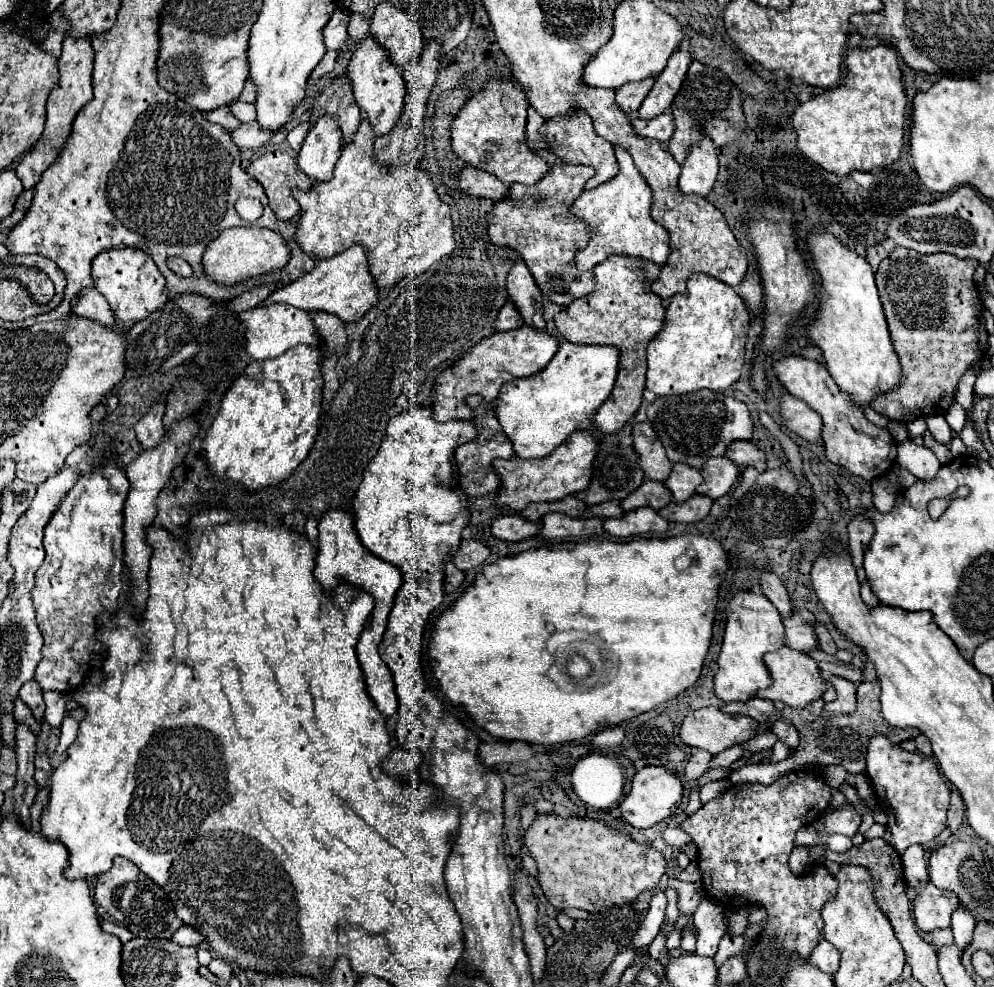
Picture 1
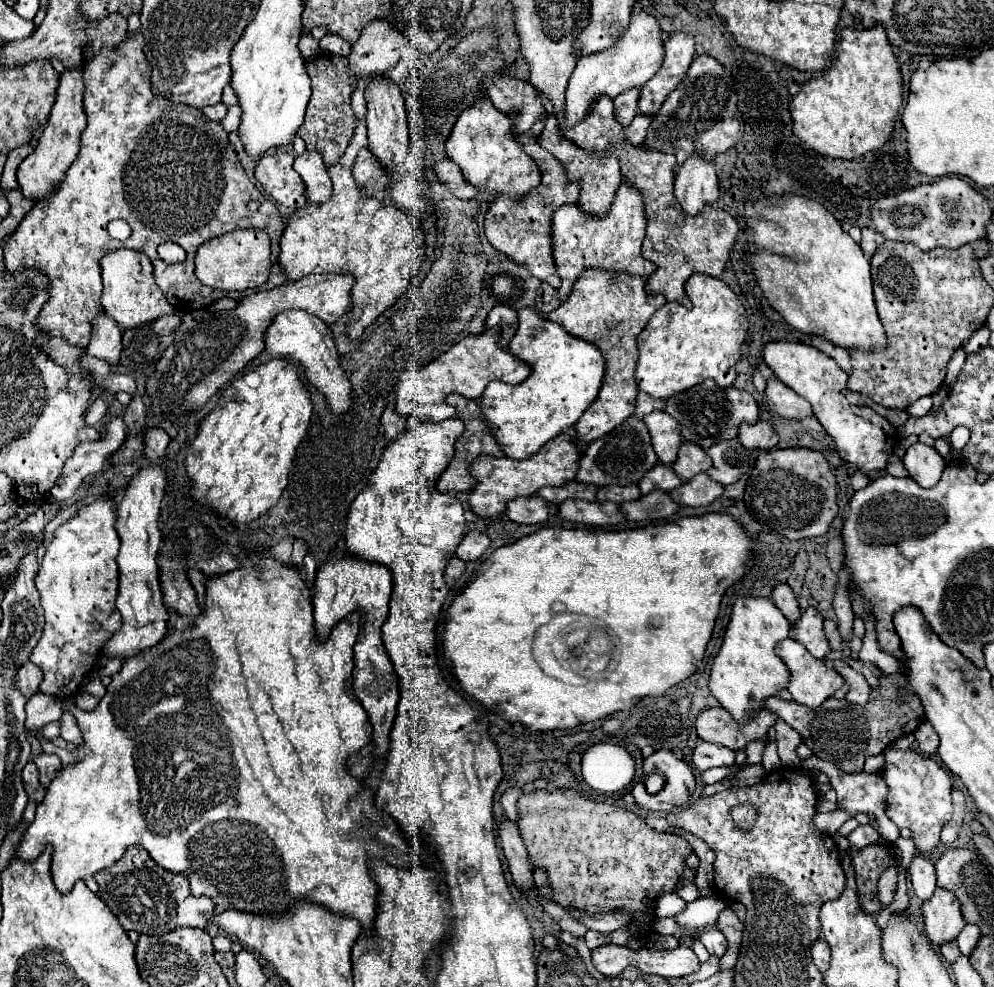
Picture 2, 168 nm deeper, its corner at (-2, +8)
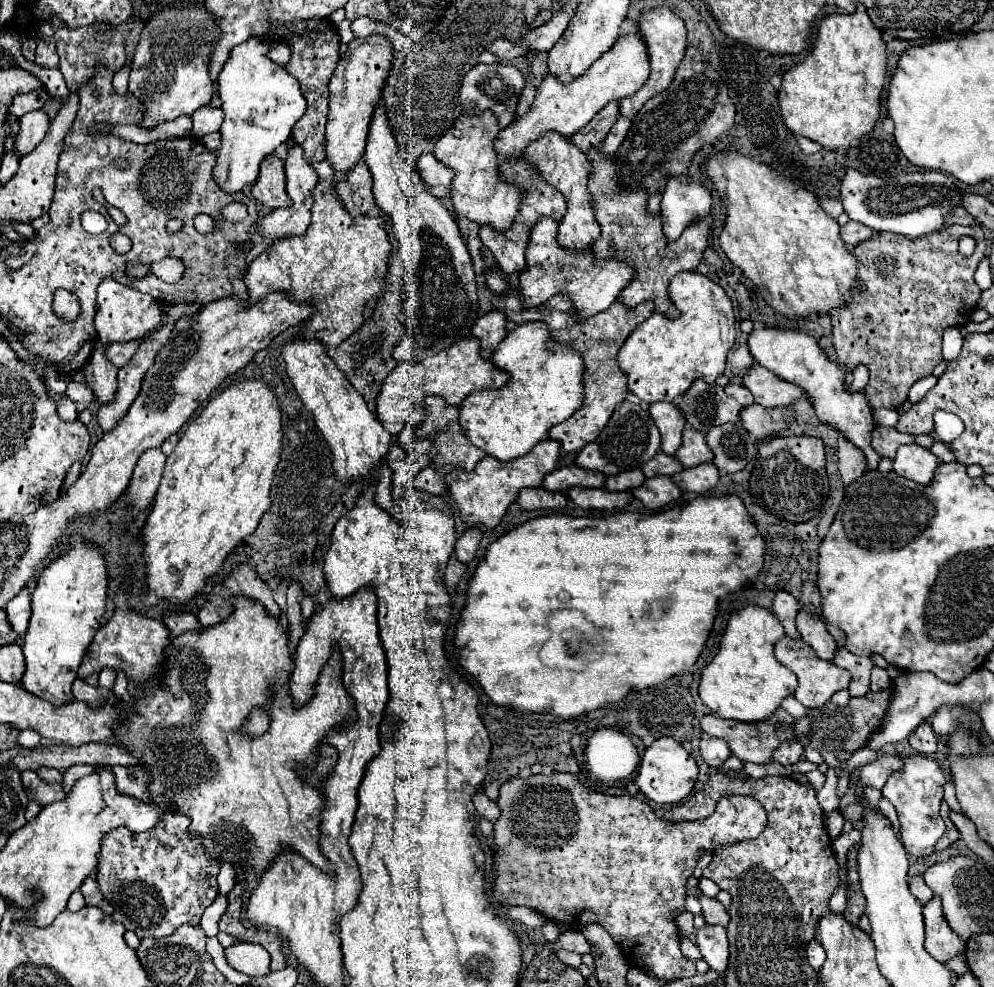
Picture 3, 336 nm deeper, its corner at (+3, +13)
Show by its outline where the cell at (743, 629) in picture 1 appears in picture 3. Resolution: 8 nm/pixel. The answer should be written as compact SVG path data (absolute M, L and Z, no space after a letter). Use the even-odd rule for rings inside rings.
M747 605L741 611L731 613L719 653L703 669L699 683L701 701L723 719L735 719L741 723L759 723L769 719L787 695L797 689L797 677L793 671L777 663L773 649L783 637L779 619L767 609Z

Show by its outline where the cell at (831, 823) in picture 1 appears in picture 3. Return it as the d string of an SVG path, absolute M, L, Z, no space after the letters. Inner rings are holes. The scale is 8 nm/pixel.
M883 755L879 759L875 759L873 763L867 763L861 767L859 771L859 783L871 785L875 789L883 789L883 785L887 783L887 777L895 771L899 771L903 767L903 757L897 755Z

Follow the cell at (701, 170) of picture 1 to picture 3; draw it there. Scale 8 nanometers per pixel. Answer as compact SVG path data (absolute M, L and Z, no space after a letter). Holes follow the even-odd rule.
M669 179L661 199L661 223L667 243L681 237L683 229L699 217L709 215L711 193L701 183L681 183Z

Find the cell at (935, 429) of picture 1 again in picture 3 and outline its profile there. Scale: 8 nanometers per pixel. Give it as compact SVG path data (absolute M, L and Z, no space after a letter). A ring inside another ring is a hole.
M929 375L929 377L921 379L921 381L917 381L917 383L911 387L911 391L909 391L909 401L911 401L911 403L917 403L919 399L923 399L923 395L927 395L927 391L929 391L935 383L937 383L937 377L935 377L935 375Z

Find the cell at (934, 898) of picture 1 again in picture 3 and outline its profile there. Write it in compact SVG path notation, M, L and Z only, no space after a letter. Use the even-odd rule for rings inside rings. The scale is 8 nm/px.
M937 895L923 907L923 917L925 917L925 949L931 957L935 957L941 963L947 963L949 959L957 957L965 949L965 941L957 937L953 929L947 927L943 921L943 911L941 911L941 899Z

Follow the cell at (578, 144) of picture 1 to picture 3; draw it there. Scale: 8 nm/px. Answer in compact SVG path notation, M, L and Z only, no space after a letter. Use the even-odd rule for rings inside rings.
M547 131L541 139L533 141L525 149L525 161L529 165L533 165L551 187L555 187L559 193L563 193L563 197L567 201L567 213L557 229L557 243L569 251L577 251L577 253L589 251L593 247L593 243L599 239L601 227L595 219L593 199L587 189L587 179L593 173L593 167L587 161L585 153L581 153L577 147L573 147L573 143L569 139L561 139L561 137L557 137L557 133Z

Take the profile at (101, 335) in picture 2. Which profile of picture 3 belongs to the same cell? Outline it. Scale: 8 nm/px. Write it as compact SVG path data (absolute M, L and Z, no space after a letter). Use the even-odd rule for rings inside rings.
M97 343L89 363L83 367L83 375L101 405L111 403L117 395L117 371L117 367L109 367L105 351L101 351L101 343Z

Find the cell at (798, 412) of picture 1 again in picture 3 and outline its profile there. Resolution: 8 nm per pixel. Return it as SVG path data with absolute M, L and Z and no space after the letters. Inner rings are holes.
M757 363L743 375L743 385L753 393L755 401L763 407L793 405L803 395L803 389L799 385L783 381L781 377L773 375L769 369Z

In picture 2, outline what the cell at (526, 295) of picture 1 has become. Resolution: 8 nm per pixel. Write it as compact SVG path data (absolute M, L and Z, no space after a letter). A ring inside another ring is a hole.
M536 308L518 310L518 320L516 352L530 364L532 374L520 384L490 382L480 404L504 454L522 460L536 454L544 444L578 422L602 388L606 360L594 344L570 336L558 322L544 318Z

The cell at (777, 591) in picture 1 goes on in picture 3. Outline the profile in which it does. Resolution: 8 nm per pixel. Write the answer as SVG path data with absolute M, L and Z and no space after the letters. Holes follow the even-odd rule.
M779 591L773 601L773 613L777 615L781 625L785 627L785 635L789 635L791 639L797 639L799 637L799 631L795 627L795 617L799 613L797 599L787 591Z

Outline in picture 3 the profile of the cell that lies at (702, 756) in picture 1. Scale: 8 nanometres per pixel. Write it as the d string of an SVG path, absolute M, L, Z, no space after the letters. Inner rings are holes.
M707 735L701 737L699 749L701 749L701 757L711 767L721 767L723 761L731 755L731 749L729 749L729 745L725 741L721 741L717 737L707 737Z

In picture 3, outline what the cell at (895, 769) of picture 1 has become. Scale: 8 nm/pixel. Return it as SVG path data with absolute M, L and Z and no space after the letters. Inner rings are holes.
M911 755L905 757L903 769L893 773L883 787L883 797L887 797L895 805L899 815L899 825L901 825L899 837L907 853L915 857L931 855L935 843L945 833L945 823L939 817L939 805L943 801L943 785L945 785L945 775L939 769L937 761L923 755Z

